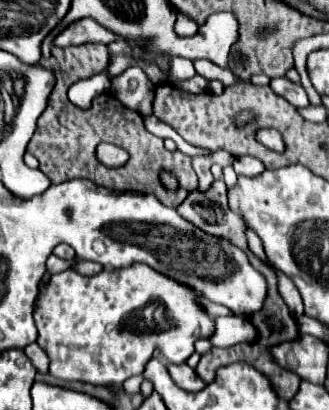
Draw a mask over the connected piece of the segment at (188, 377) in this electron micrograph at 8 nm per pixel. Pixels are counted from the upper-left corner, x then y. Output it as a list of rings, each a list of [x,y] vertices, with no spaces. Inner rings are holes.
[[[170,364],[168,366],[168,372],[170,372],[170,378],[176,382],[176,386],[180,386],[182,390],[196,392],[196,390],[200,390],[200,388],[206,386],[188,364],[180,364],[180,366]]]

